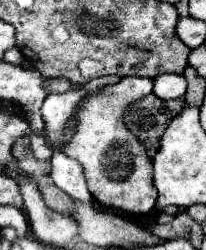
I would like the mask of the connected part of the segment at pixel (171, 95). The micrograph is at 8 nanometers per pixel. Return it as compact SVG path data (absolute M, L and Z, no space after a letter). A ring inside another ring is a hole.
M160 74L154 78L154 94L162 100L182 98L186 92L186 78L182 74Z

